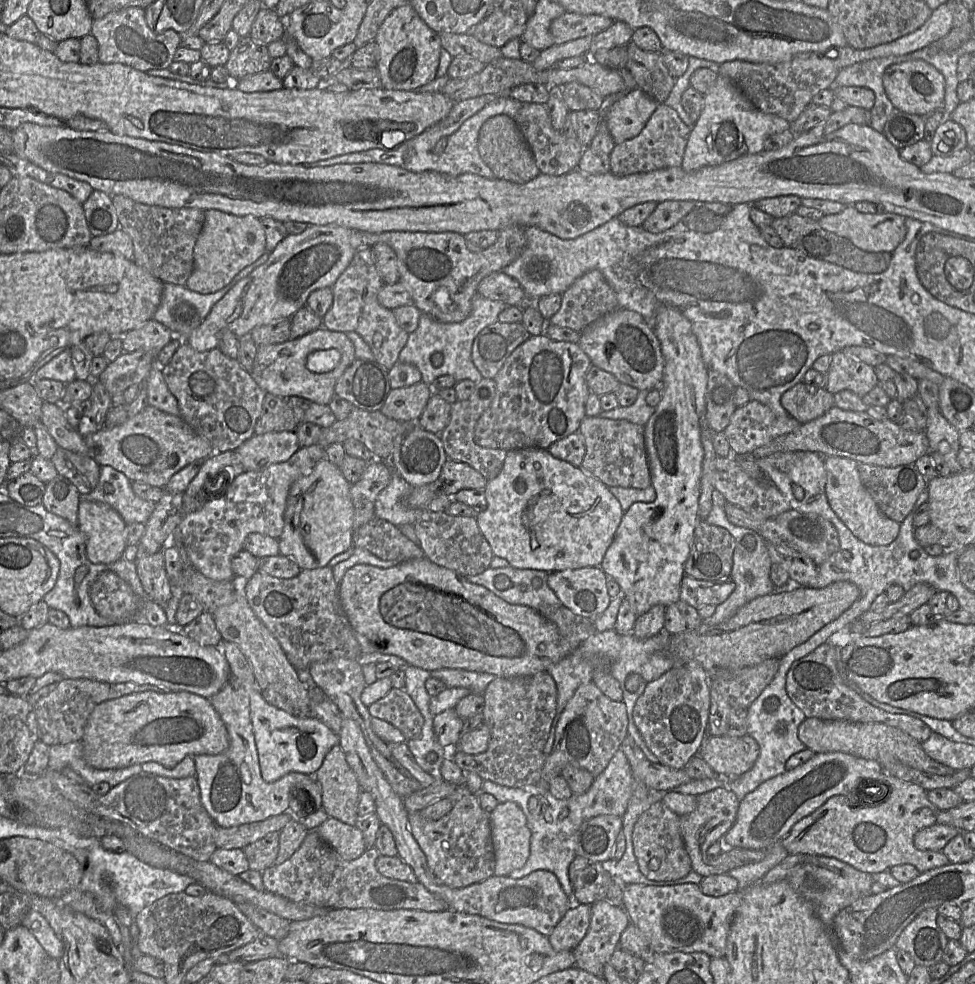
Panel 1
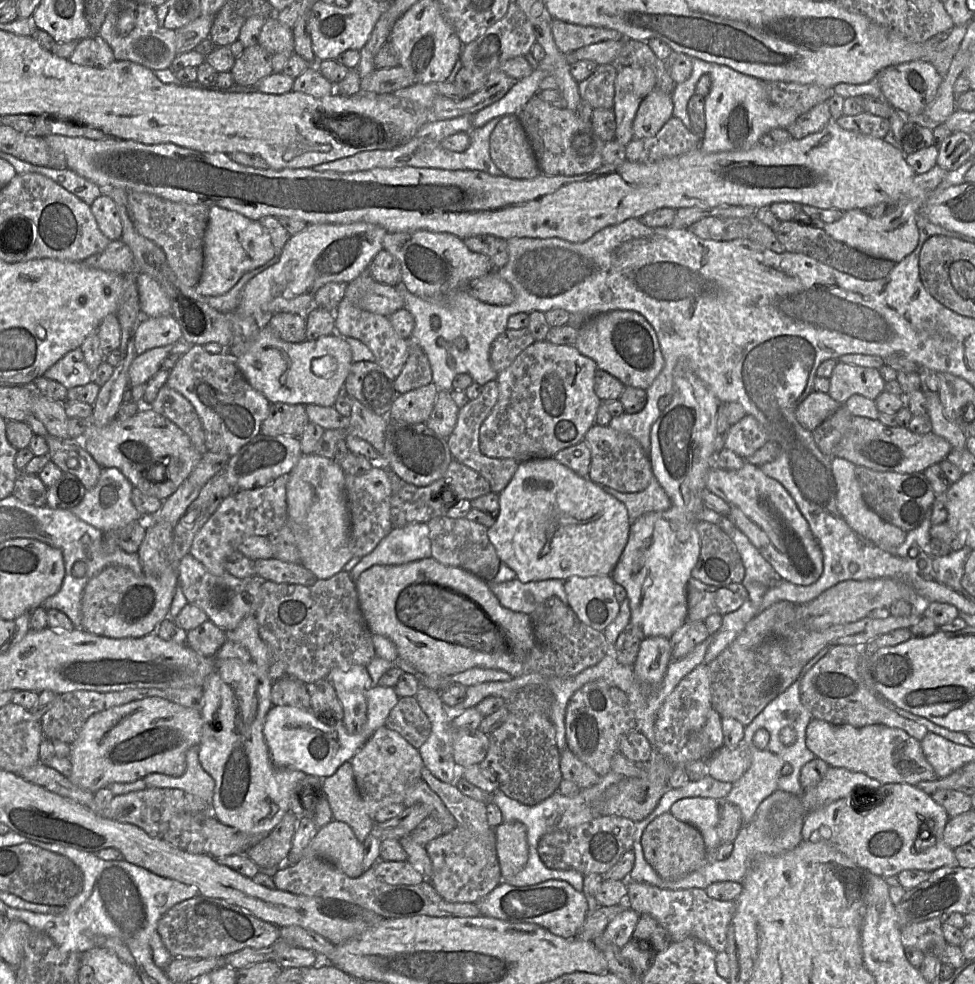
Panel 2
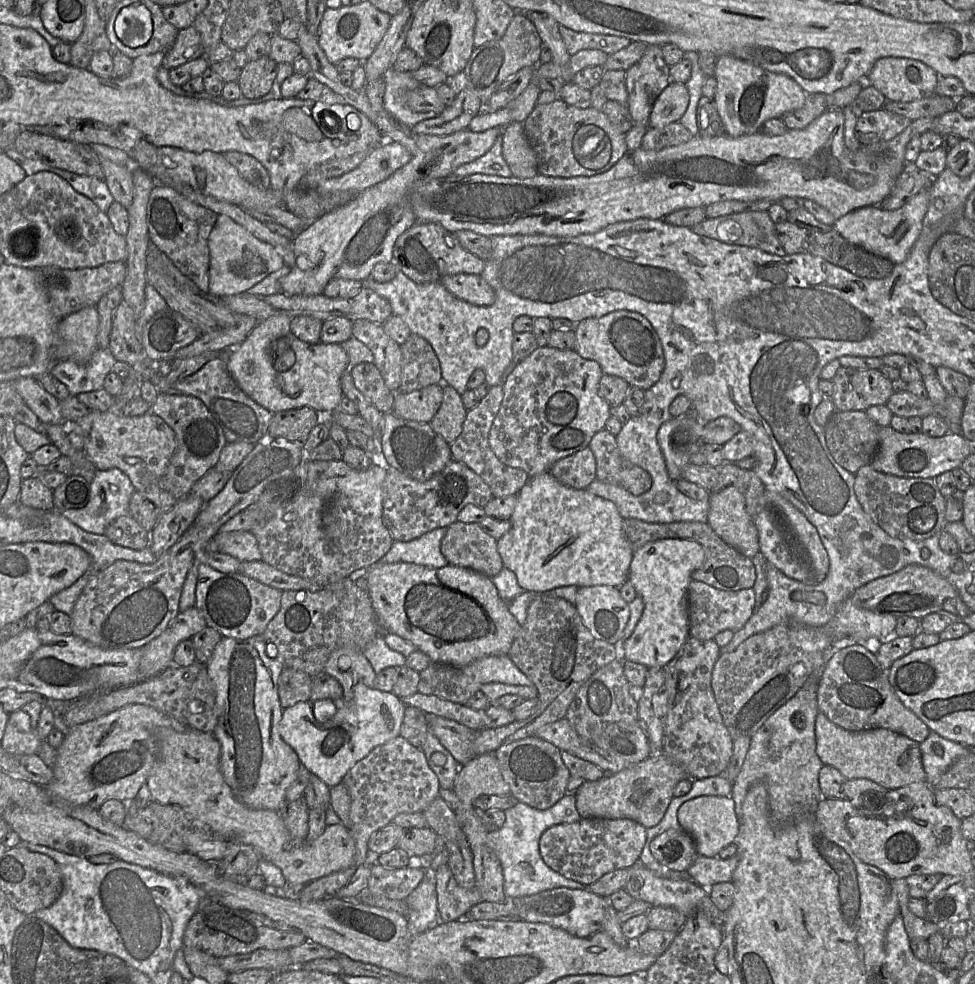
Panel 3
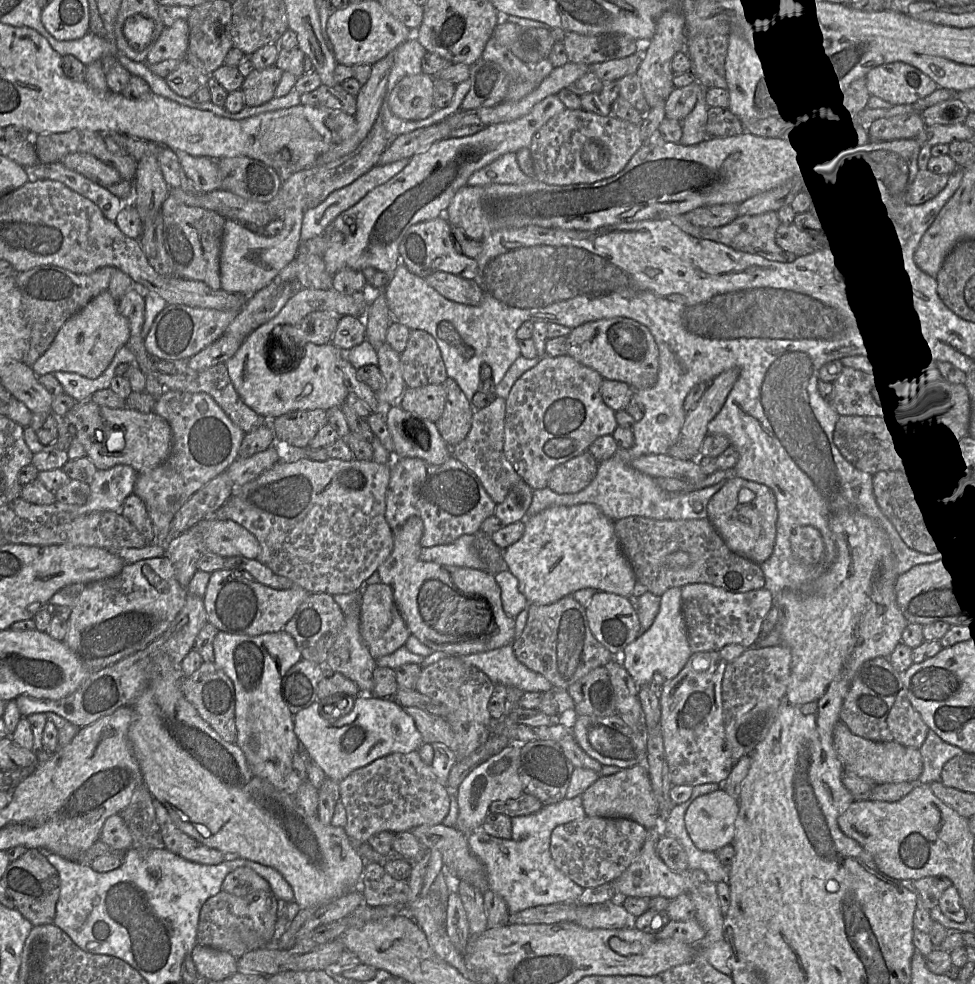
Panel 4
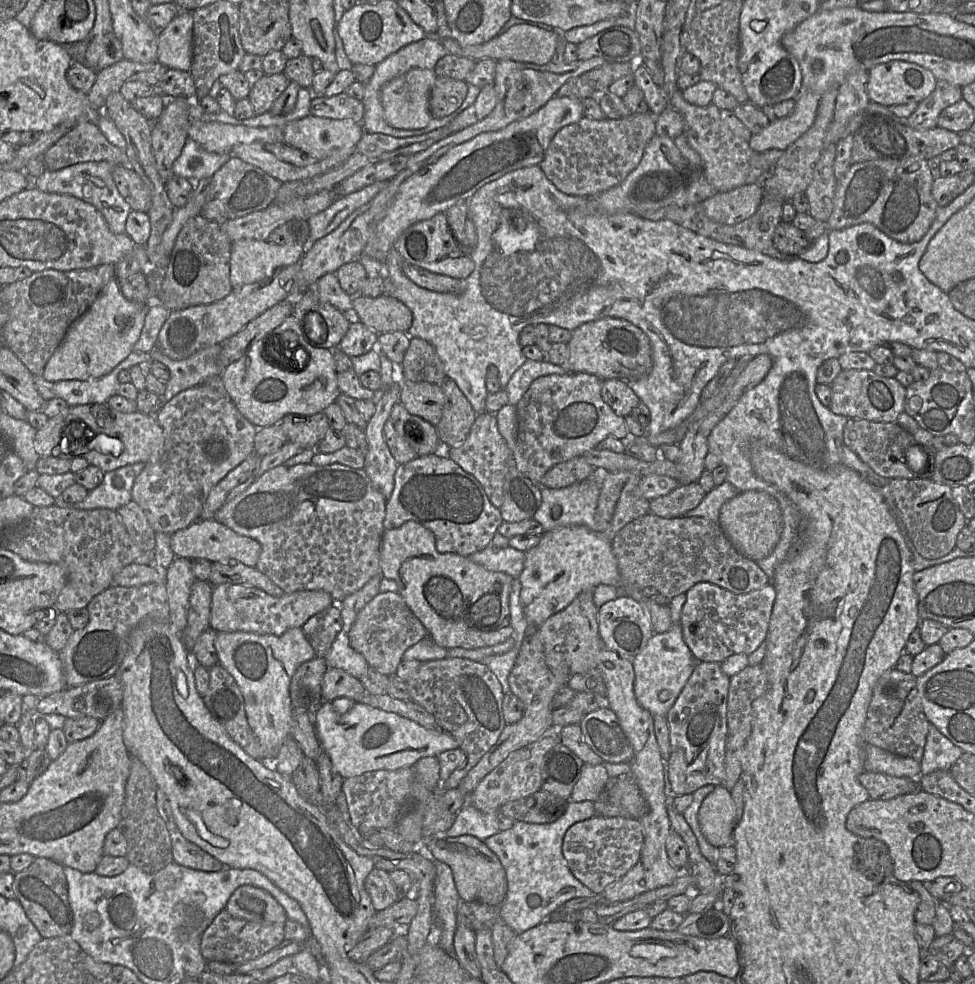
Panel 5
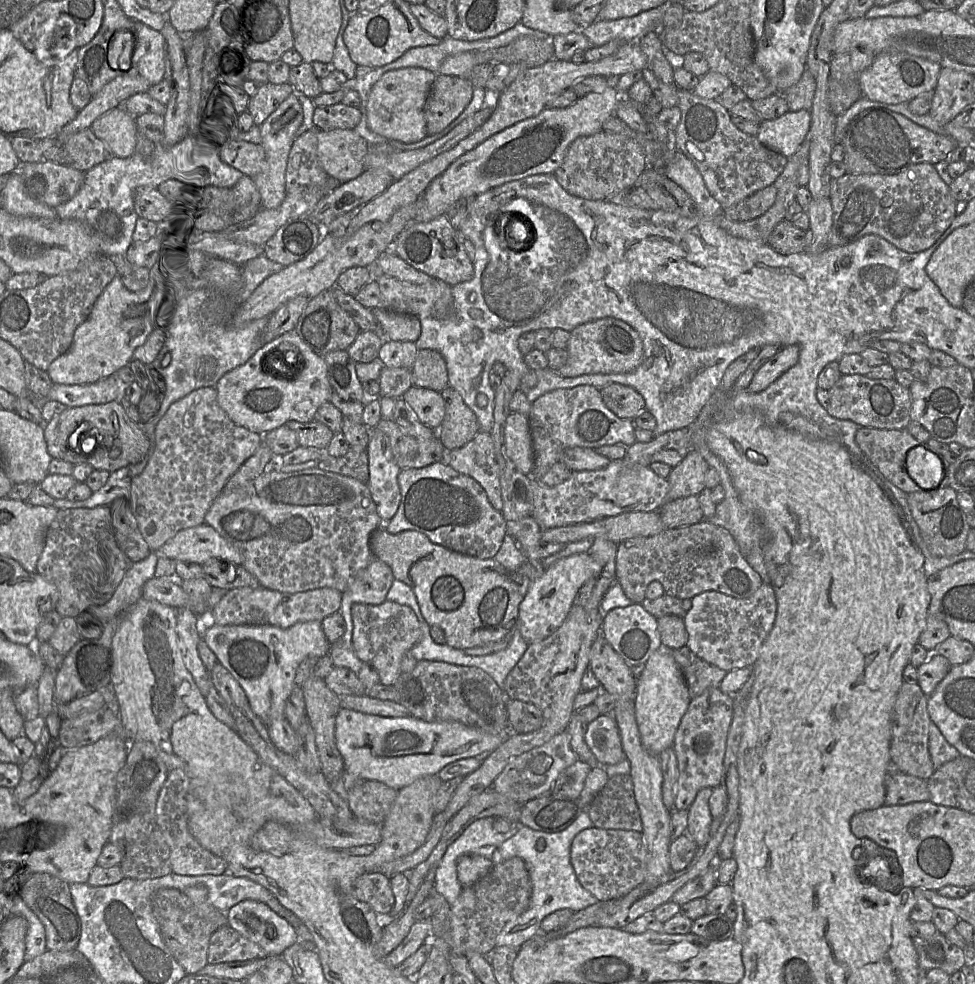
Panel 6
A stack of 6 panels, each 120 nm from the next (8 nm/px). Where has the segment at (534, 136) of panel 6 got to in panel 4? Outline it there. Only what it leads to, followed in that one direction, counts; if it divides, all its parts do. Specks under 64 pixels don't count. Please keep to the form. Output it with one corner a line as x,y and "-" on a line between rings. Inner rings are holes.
556,95
547,96
519,119
488,126
471,136
440,140
411,157
401,172
368,192
324,231
329,233
329,248
321,257
326,271
334,275
343,268
373,267
392,277
399,263
399,244
409,228
444,216
454,195
474,172
506,153
530,148
534,134
565,109

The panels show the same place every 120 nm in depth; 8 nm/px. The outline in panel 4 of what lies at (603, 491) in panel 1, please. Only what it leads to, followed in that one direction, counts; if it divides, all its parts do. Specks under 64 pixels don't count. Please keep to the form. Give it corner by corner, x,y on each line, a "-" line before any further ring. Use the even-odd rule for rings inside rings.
592,503
573,506
551,506
534,516
524,519
525,530
514,544
502,549
502,557
508,570
516,576
519,590
530,604
548,605
572,595
583,588
612,592
634,599
633,589
637,582
634,570
621,551
615,532
615,522

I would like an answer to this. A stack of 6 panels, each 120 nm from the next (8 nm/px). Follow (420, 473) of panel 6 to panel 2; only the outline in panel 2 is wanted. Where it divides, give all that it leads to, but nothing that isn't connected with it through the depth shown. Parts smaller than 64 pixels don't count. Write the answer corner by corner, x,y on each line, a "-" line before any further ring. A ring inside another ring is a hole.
452,460
444,475
425,487
403,483
390,500
390,517
393,528
402,528
413,523
427,523
445,516
446,512
462,500
472,500
491,492
486,479
471,468

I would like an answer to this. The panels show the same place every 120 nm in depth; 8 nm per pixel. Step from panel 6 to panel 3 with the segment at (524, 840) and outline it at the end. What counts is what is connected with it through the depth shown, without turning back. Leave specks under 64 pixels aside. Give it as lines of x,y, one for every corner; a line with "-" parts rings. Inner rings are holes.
575,793
566,794
548,809
539,810
525,803
518,802
512,808
504,811
505,822
503,826
487,834
487,845
498,857
504,877
504,893
507,899
530,896
544,890
558,887
571,889
589,889
588,886
568,879
551,869
541,857
539,851
540,837
551,826
577,822
581,819
576,809

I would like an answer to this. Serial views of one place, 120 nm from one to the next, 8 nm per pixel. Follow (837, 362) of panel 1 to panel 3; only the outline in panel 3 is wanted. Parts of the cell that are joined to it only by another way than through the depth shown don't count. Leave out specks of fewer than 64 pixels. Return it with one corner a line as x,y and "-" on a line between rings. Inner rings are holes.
840,367
832,379
834,392
832,401
836,411
865,411
873,405
886,404
892,394
892,381
886,378
879,369
856,369

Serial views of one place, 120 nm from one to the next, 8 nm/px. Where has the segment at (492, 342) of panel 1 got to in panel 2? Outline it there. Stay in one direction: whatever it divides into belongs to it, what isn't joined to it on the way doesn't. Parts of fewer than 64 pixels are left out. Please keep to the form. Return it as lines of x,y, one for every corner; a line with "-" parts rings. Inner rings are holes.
527,327
506,329
491,345
489,354
491,367
497,373
503,371
525,348
535,341

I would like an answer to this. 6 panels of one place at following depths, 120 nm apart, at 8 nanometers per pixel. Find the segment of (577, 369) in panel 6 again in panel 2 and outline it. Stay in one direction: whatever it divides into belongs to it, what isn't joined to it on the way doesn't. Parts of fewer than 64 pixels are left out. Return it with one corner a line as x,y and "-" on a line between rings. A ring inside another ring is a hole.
613,310
592,315
577,329
574,344
580,354
592,359
597,368
620,380
625,386
648,389
664,367
657,334
640,313

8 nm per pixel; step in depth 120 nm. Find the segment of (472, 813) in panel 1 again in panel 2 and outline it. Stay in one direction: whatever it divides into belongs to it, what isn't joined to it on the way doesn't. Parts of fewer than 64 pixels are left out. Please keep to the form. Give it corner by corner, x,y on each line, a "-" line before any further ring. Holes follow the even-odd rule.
457,825
450,832
427,843
424,848
432,864
429,882
448,902
476,904
502,882
494,829
484,834
477,834
464,826

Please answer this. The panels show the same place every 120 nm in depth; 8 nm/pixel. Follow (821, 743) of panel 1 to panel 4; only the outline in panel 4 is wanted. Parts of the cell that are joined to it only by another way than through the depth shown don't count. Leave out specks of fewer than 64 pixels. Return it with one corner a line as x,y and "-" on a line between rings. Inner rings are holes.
839,721
833,730
833,744
845,773
873,781
875,784
917,780
923,770
920,750
897,742
878,742
853,734

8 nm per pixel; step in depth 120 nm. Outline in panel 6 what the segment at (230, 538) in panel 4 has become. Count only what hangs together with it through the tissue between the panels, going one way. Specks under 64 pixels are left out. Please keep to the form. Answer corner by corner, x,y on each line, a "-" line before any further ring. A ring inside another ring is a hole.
206,523
179,531
157,551
175,561
201,565
209,560
243,564
241,553

